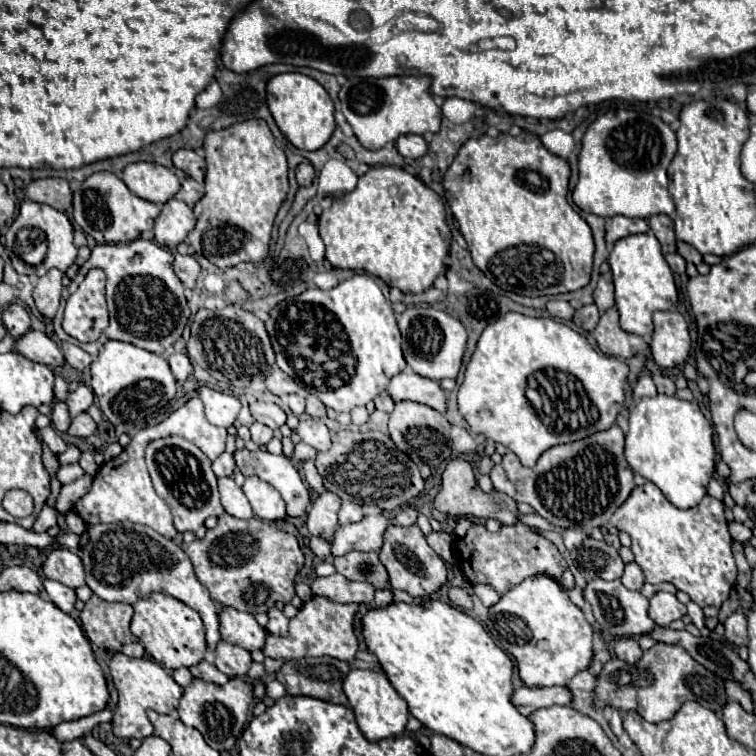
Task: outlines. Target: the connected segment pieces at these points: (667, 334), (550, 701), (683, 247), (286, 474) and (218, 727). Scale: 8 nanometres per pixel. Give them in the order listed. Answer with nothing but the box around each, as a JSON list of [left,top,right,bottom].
[[651,311,691,369],[511,687,571,715],[677,241,703,265],[235,449,309,517],[177,677,253,751]]

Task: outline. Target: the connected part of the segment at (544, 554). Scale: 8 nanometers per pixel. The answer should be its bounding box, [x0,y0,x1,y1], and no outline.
[455,523,567,595]

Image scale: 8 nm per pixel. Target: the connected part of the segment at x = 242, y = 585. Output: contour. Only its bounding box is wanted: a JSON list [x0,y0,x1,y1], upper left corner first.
[181,513,305,613]

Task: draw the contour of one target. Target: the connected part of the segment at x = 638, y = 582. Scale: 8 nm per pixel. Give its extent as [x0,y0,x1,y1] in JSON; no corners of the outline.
[621,561,645,591]

